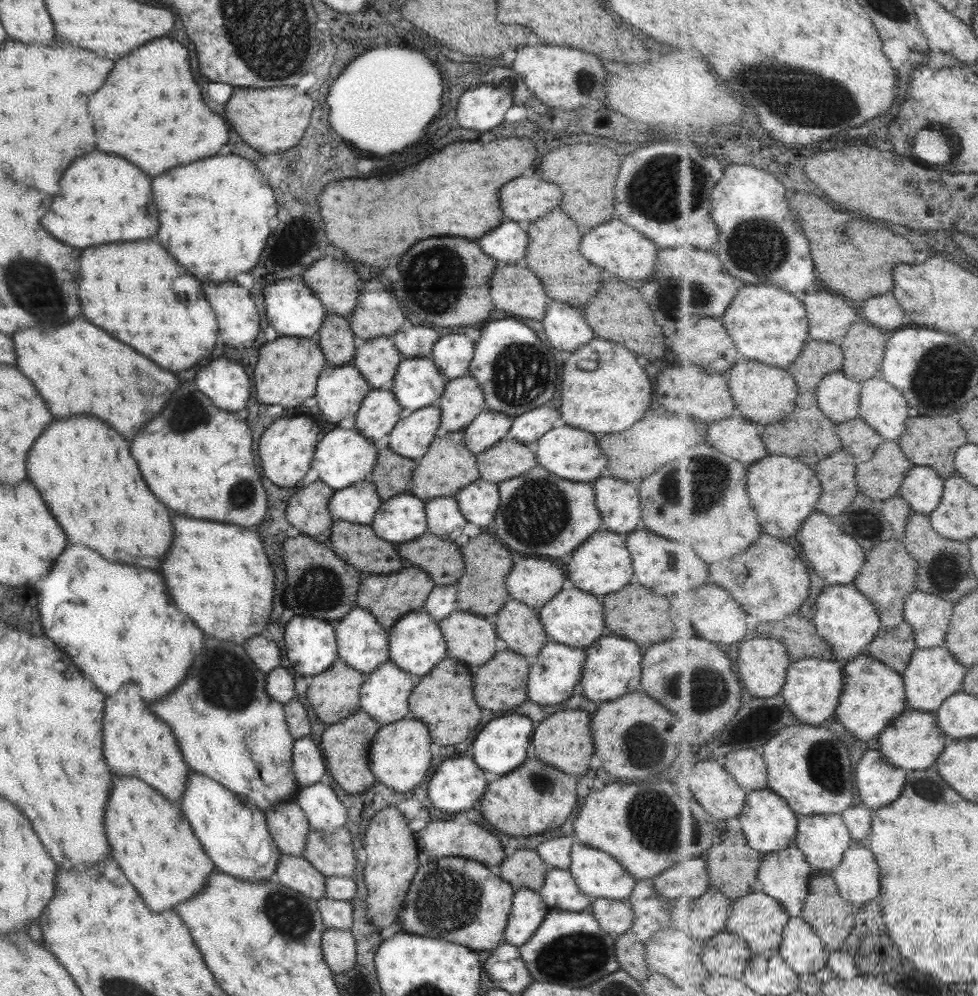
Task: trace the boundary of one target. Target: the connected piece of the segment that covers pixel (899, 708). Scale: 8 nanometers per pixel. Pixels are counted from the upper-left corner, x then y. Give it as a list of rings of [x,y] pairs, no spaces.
[[[869,654],[859,655],[852,661],[844,662],[843,672],[846,684],[836,710],[836,718],[853,736],[861,736],[865,741],[877,739],[880,734],[893,724],[893,721],[905,713],[908,708],[906,697],[906,681],[903,675],[880,660],[871,657],[871,672]]]

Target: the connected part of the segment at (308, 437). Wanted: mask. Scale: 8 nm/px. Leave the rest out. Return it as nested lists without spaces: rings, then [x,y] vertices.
[[[293,416],[293,418],[275,420],[261,434],[259,448],[257,448],[263,476],[279,488],[295,487],[295,484],[305,476],[305,472],[310,468],[319,432],[316,421],[305,418],[305,416]]]

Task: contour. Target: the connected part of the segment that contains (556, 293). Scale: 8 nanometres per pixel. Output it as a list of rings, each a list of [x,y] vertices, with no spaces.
[[[553,208],[549,214],[529,224],[527,236],[529,236],[529,244],[524,252],[525,260],[522,260],[522,264],[527,262],[525,266],[537,276],[549,298],[567,304],[573,300],[589,300],[593,296],[593,292],[601,284],[601,276],[599,276],[601,270],[597,266],[591,266],[577,252],[581,232],[559,208]]]

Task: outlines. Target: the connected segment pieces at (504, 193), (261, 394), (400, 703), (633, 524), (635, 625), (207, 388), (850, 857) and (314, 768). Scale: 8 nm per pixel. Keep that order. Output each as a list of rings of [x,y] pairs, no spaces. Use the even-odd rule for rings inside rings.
[[[517,176],[499,190],[499,206],[505,218],[513,222],[531,222],[559,204],[561,192],[555,184]]]
[[[277,337],[273,342],[265,342],[259,348],[259,362],[253,374],[253,386],[257,402],[279,404],[283,408],[293,408],[305,398],[313,396],[315,380],[319,370],[325,366],[325,358],[318,347],[317,339],[297,337]]]
[[[391,661],[381,663],[365,675],[359,691],[359,710],[366,712],[379,727],[407,717],[407,699],[416,679],[397,668]]]
[[[597,478],[593,492],[595,506],[607,530],[621,534],[639,526],[639,500],[631,484],[613,478]]]
[[[633,584],[623,586],[623,590],[615,594],[603,596],[603,620],[604,626],[609,628],[613,635],[617,634],[621,638],[635,642],[639,650],[645,650],[655,642],[667,640],[667,636],[673,632],[673,626],[669,620],[669,604],[665,602],[665,598],[655,596],[649,590]]]
[[[221,356],[195,374],[195,386],[213,406],[227,412],[245,408],[249,396],[249,378],[243,368]]]
[[[856,844],[846,850],[841,864],[831,872],[842,897],[856,907],[881,894],[877,862],[874,851]]]
[[[309,736],[294,739],[291,747],[291,770],[295,785],[299,788],[323,781],[323,757]]]

